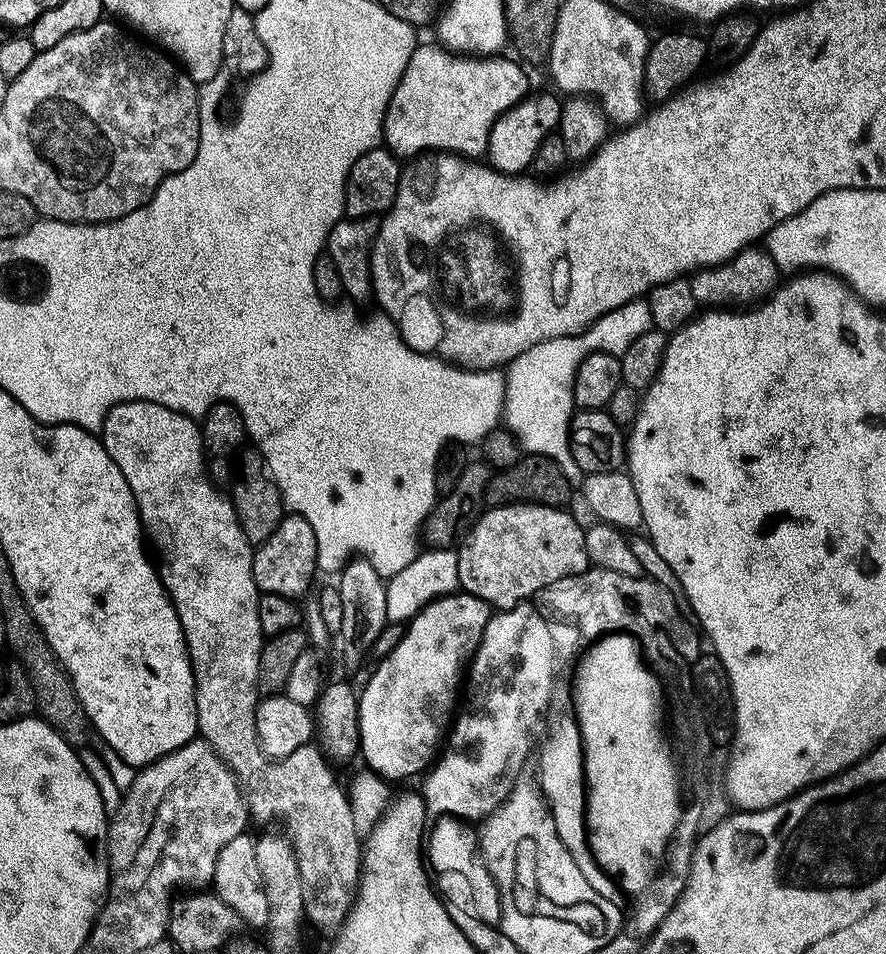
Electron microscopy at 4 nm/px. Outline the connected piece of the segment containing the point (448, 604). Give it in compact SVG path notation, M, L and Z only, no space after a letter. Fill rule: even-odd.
M463 590L451 596L437 596L417 612L420 613L412 621L407 621L398 646L394 646L394 650L376 664L378 666L373 670L372 677L365 682L364 689L361 687L358 692L360 756L368 763L365 765L371 771L387 782L408 780L411 776L418 775L425 767L424 772L437 759L442 741L453 723L454 713L458 708L456 691L459 688L461 691L466 665L475 655L483 632L494 615L487 602Z

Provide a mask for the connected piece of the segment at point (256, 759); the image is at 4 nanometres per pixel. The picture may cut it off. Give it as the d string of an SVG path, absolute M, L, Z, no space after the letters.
M127 400L114 405L105 414L102 443L106 454L110 454L118 470L122 470L126 482L130 482L141 521L145 525L157 524L165 528L172 543L172 561L162 579L184 631L188 657L192 659L192 673L196 676L196 727L199 735L223 758L225 766L235 772L251 819L268 820L271 816L277 816L284 820L288 827L286 836L296 852L298 870L304 883L302 895L307 923L314 924L322 932L335 934L344 925L360 888L362 839L354 828L349 793L344 784L342 786L336 781L332 773L333 765L315 743L294 750L294 754L284 760L273 760L260 751L256 729L256 705L260 692L258 658L266 637L258 622L261 593L252 577L254 548L244 537L231 499L216 489L219 487L208 475L200 424L185 412L175 412L161 404Z

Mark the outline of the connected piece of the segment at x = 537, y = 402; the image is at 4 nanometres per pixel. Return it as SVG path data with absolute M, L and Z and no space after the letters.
M647 299L631 300L602 314L575 336L560 335L558 338L543 340L530 346L530 350L515 356L511 364L507 365L504 377L502 420L508 431L520 439L521 449L528 454L549 456L568 480L579 481L582 473L574 462L572 445L568 442L568 429L574 415L574 374L584 356L589 356L591 352L623 354L632 345L634 338L646 334L652 327Z

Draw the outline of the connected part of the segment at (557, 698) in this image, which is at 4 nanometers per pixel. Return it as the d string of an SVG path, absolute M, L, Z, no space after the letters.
M558 682L553 690L551 705L546 719L546 731L540 746L540 774L538 781L543 790L547 805L557 821L556 833L561 843L572 858L578 870L582 870L582 878L590 882L602 898L606 898L616 905L623 905L626 894L620 885L600 867L594 858L592 848L588 844L588 830L586 827L586 785L584 782L584 742L580 738L580 728L576 721L575 697L571 685Z

